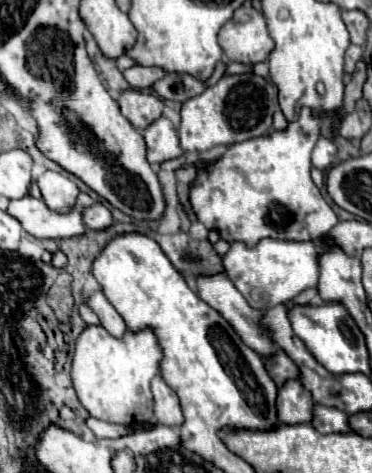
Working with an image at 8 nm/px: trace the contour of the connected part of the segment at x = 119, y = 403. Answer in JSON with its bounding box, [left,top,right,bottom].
[72,326,162,428]

